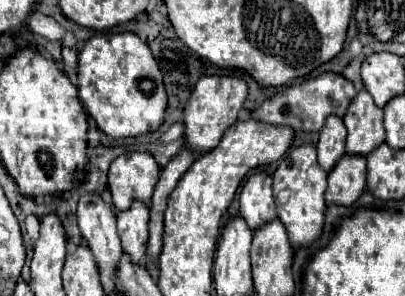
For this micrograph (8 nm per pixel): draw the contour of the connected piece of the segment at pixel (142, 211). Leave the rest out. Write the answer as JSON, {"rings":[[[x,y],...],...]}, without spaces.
{"rings":[[[133,202],[129,210],[117,212],[117,232],[121,238],[123,252],[133,264],[145,258],[145,246],[149,236],[149,208],[143,202]]]}

